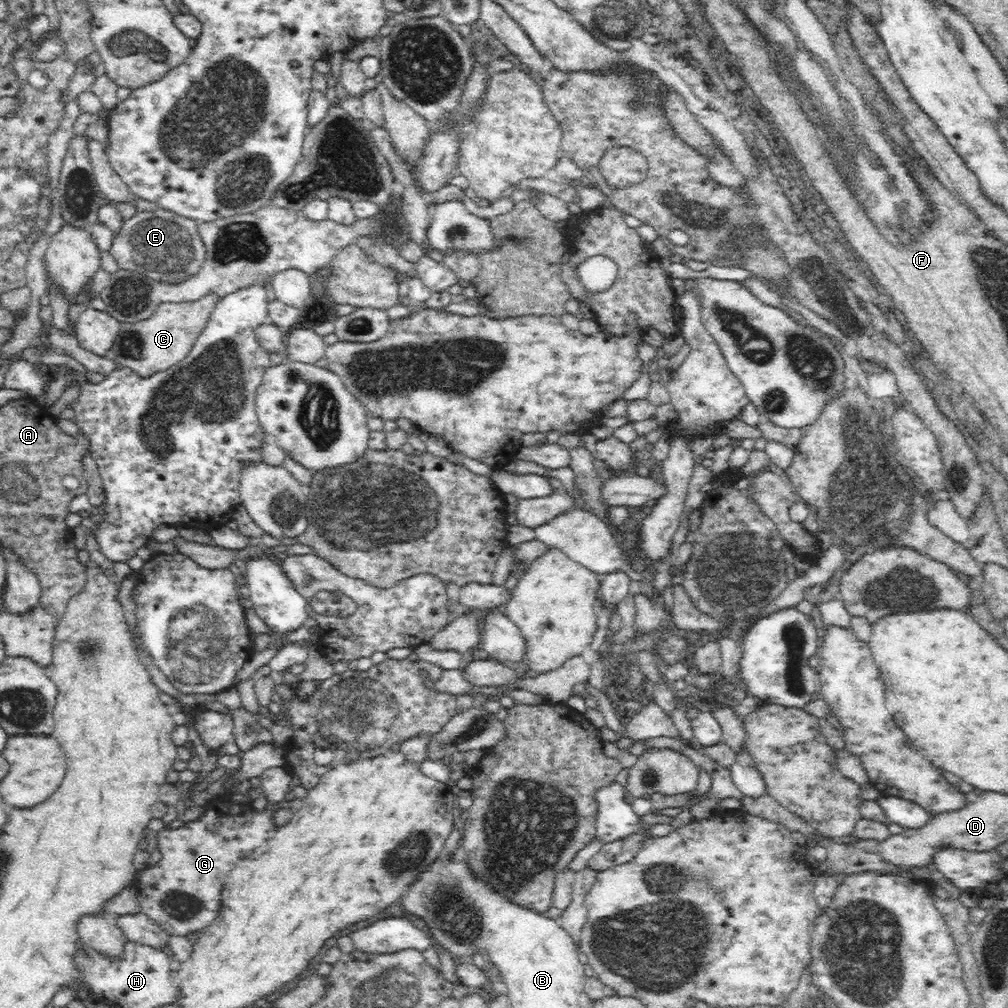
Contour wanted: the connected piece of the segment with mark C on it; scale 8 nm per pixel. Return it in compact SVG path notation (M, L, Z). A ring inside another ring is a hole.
M208 294L196 302L160 304L151 318L138 323L122 323L122 330L105 357L120 367L133 370L142 378L151 378L158 372L164 372L180 364L190 354L218 301L218 296Z

